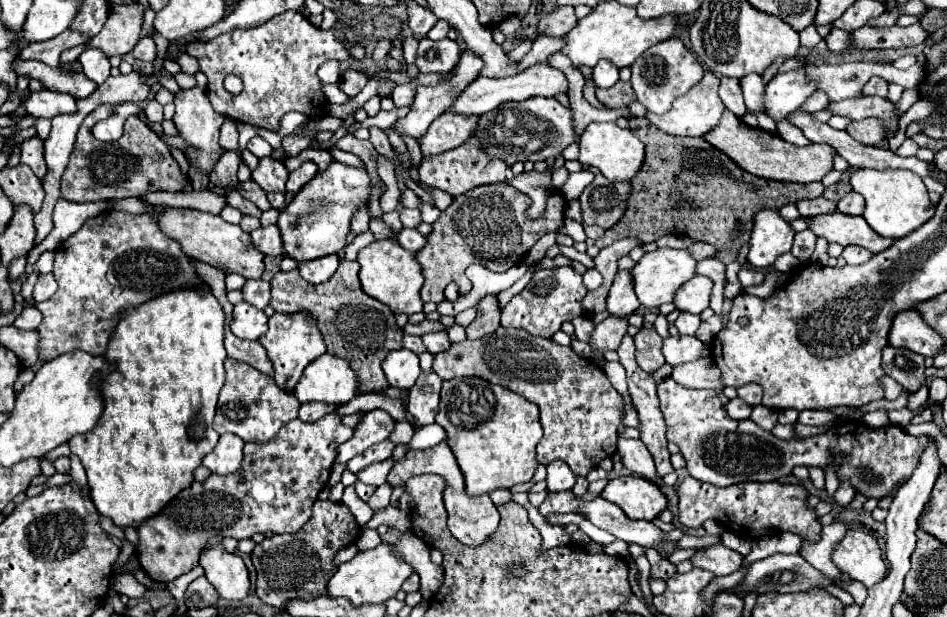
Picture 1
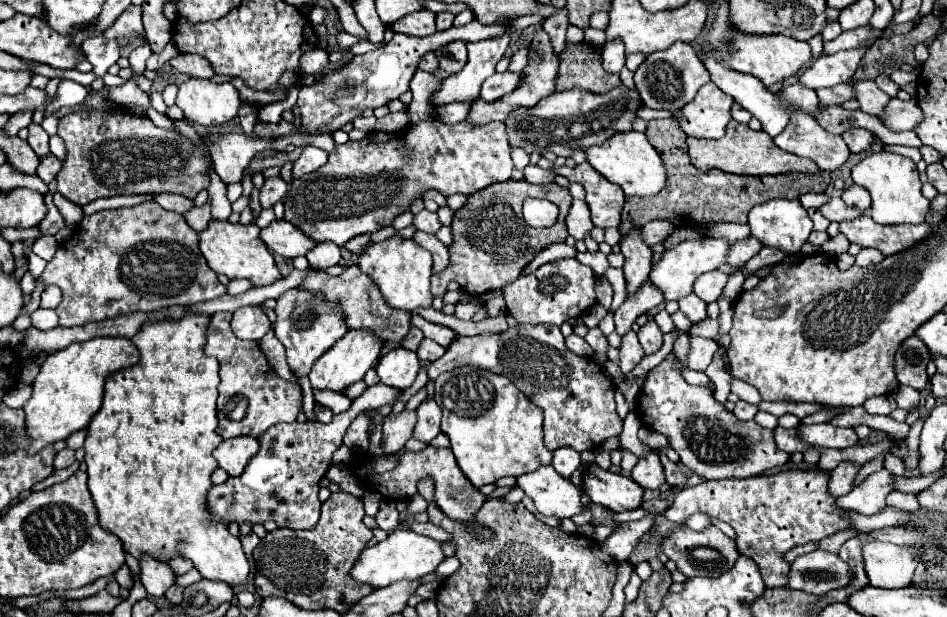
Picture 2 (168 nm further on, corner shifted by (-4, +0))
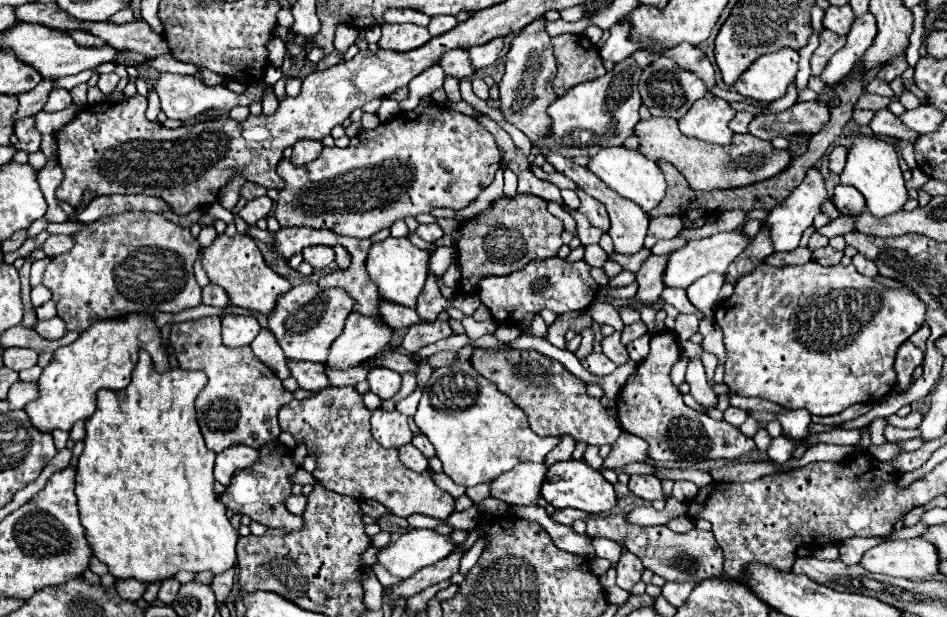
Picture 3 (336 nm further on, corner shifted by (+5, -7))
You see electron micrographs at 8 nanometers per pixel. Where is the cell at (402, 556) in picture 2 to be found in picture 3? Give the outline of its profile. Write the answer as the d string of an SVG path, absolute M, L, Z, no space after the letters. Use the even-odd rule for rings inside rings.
M412 529L400 535L394 543L378 551L378 563L394 577L408 579L422 567L434 565L454 551L448 537L432 529Z

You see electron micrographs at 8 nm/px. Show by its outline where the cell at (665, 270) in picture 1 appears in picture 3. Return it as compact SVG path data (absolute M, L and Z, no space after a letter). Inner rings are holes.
M738 231L716 233L712 237L694 239L686 247L682 247L682 249L678 249L670 255L666 271L664 271L664 285L666 287L676 287L676 289L686 289L688 285L692 285L702 275L708 275L712 271L726 273L728 265L746 249L746 245L748 245L748 239Z

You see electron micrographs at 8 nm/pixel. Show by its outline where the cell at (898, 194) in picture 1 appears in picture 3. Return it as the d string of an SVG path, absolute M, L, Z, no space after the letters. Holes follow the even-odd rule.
M862 135L856 137L854 145L848 151L848 161L846 161L844 171L840 173L840 181L844 185L856 187L866 199L866 209L878 219L902 211L904 203L908 201L908 189L906 189L902 171L898 167L896 147L882 139L872 139L872 137L862 137Z

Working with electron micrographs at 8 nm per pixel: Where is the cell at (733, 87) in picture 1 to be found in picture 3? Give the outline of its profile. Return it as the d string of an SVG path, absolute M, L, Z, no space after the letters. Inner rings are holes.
M736 113L734 119L730 121L730 129L734 133L748 133L748 123L752 121L750 113Z

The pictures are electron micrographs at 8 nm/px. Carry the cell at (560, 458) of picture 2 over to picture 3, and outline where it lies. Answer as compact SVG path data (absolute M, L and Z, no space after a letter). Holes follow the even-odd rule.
M564 435L562 437L562 441L546 455L546 459L544 459L544 465L546 467L550 467L552 463L560 463L560 461L568 461L570 459L570 455L572 455L572 451L574 451L574 439L572 437L568 437L568 435Z

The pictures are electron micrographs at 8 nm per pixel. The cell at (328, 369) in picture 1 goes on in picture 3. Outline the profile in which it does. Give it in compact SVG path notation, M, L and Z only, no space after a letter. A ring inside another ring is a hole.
M350 313L326 359L328 369L352 369L384 351L392 337L390 327L374 317Z

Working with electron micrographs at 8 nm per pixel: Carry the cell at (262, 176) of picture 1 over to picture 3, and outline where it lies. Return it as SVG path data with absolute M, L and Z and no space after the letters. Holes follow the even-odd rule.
M262 195L262 197L256 197L252 201L246 203L244 209L240 209L240 217L248 223L248 225L254 225L258 219L266 219L272 211L272 199L268 195Z

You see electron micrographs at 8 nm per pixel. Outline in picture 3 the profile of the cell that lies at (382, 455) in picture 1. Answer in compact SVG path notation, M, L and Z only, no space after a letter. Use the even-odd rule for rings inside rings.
M378 409L372 413L372 435L382 447L398 449L398 447L410 443L410 439L412 439L412 431L408 427L408 417L398 411L388 413L388 411Z

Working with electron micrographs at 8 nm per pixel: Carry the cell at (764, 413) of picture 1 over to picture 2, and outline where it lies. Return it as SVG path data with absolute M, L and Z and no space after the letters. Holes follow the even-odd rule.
M757 412L757 416L755 416L755 422L759 424L759 426L763 426L763 428L769 428L769 430L773 430L773 428L777 428L777 416L773 416L773 414L769 414L769 412Z

